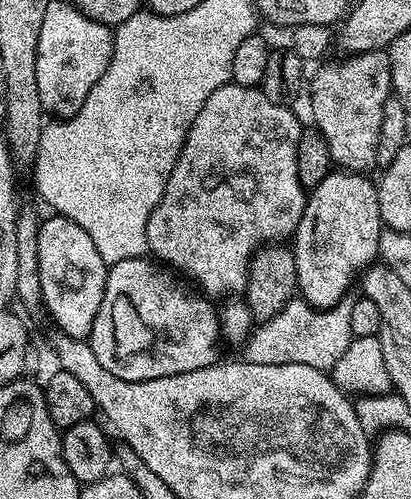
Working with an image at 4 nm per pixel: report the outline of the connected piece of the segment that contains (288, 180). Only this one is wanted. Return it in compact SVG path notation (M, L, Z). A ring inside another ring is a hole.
M230 80L215 88L203 108L199 108L199 116L189 126L183 148L171 168L167 188L145 221L148 253L178 275L194 278L189 280L209 296L237 296L244 291L253 253L260 246L292 239L307 197L305 186L299 184L299 168L295 168L303 123L285 104L267 100L256 85L236 86L235 82Z

